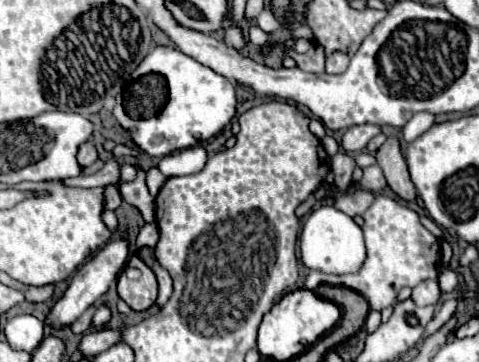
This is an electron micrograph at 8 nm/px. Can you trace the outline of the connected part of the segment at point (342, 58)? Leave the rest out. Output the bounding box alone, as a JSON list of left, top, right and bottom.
[325,52,349,74]

